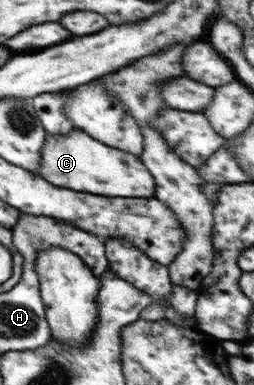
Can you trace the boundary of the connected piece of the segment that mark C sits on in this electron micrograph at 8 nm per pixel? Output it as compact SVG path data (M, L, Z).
M70 130L67 134L47 133L42 145L40 167L36 176L52 185L72 191L108 197L154 198L155 177L146 169L141 158L98 141L84 130Z

